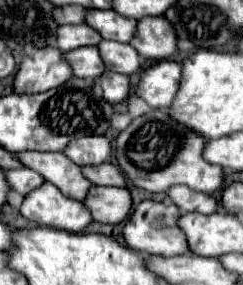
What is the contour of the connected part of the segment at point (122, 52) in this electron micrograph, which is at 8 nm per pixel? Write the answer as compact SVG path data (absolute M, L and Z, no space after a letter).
M102 41L102 43L98 43L98 49L110 71L132 75L142 69L140 55L132 45L124 45L124 43L116 43L116 41Z

